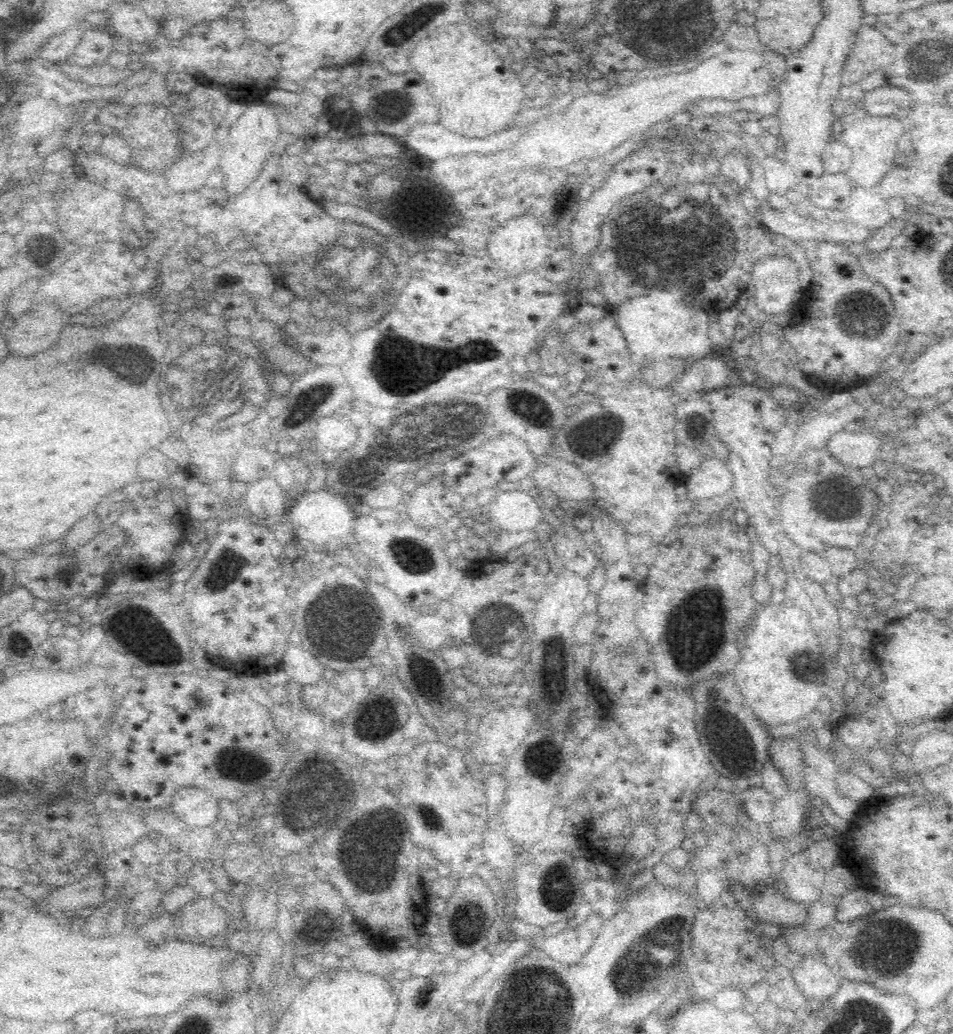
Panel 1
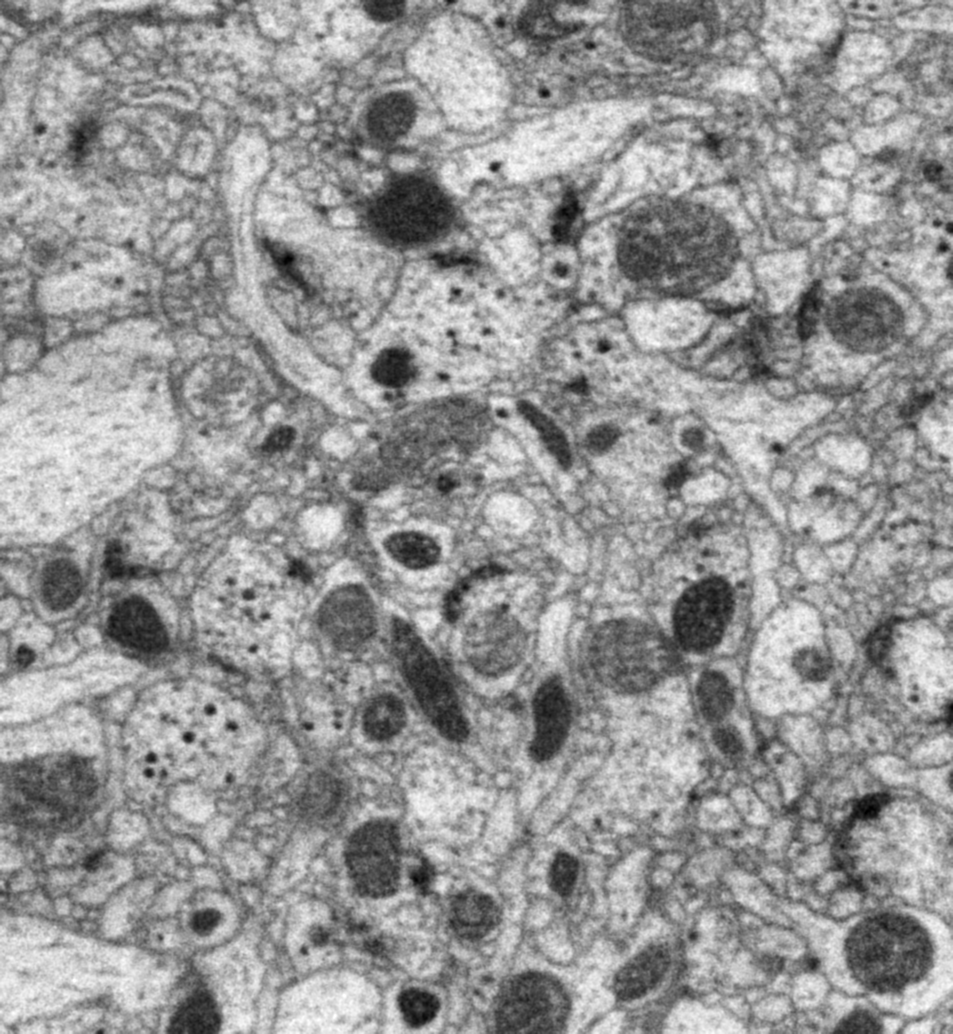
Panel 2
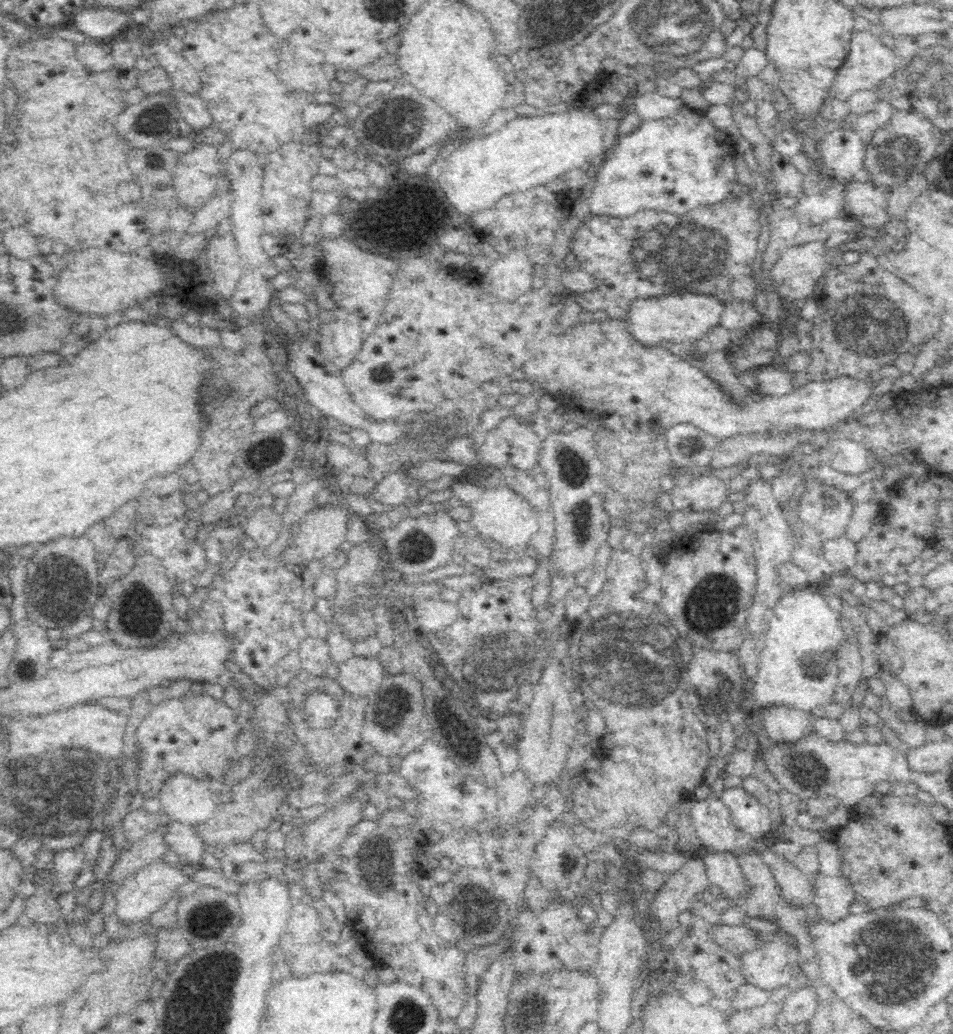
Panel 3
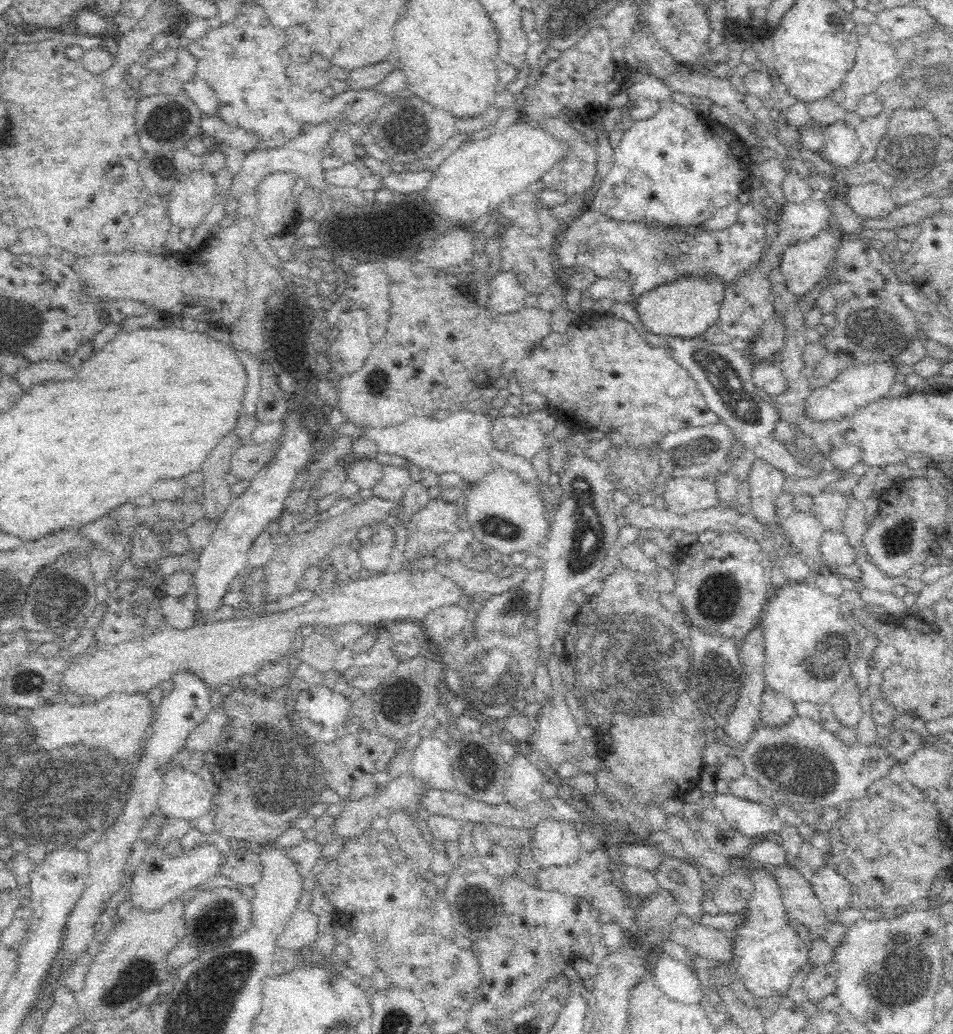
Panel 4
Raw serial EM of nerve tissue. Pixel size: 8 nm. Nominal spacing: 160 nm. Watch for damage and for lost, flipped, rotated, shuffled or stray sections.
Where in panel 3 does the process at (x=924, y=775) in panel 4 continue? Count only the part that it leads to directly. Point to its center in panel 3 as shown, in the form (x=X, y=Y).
(x=934, y=757)

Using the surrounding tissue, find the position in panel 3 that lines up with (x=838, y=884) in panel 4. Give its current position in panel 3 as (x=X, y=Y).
(x=838, y=884)

